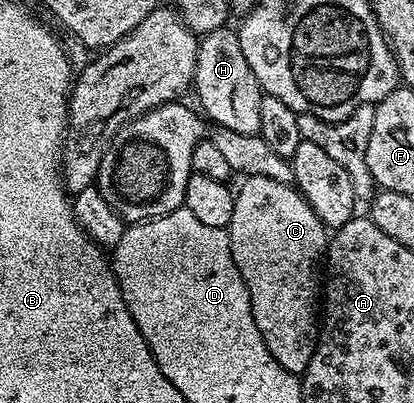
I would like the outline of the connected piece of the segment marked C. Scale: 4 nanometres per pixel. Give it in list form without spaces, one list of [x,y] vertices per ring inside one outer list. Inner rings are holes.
[[[266,176],[246,177],[240,183],[234,194],[235,208],[227,230],[232,258],[243,275],[255,325],[263,335],[268,350],[284,370],[300,376],[310,365],[311,355],[317,346],[321,274],[329,233],[293,185],[278,183]]]

